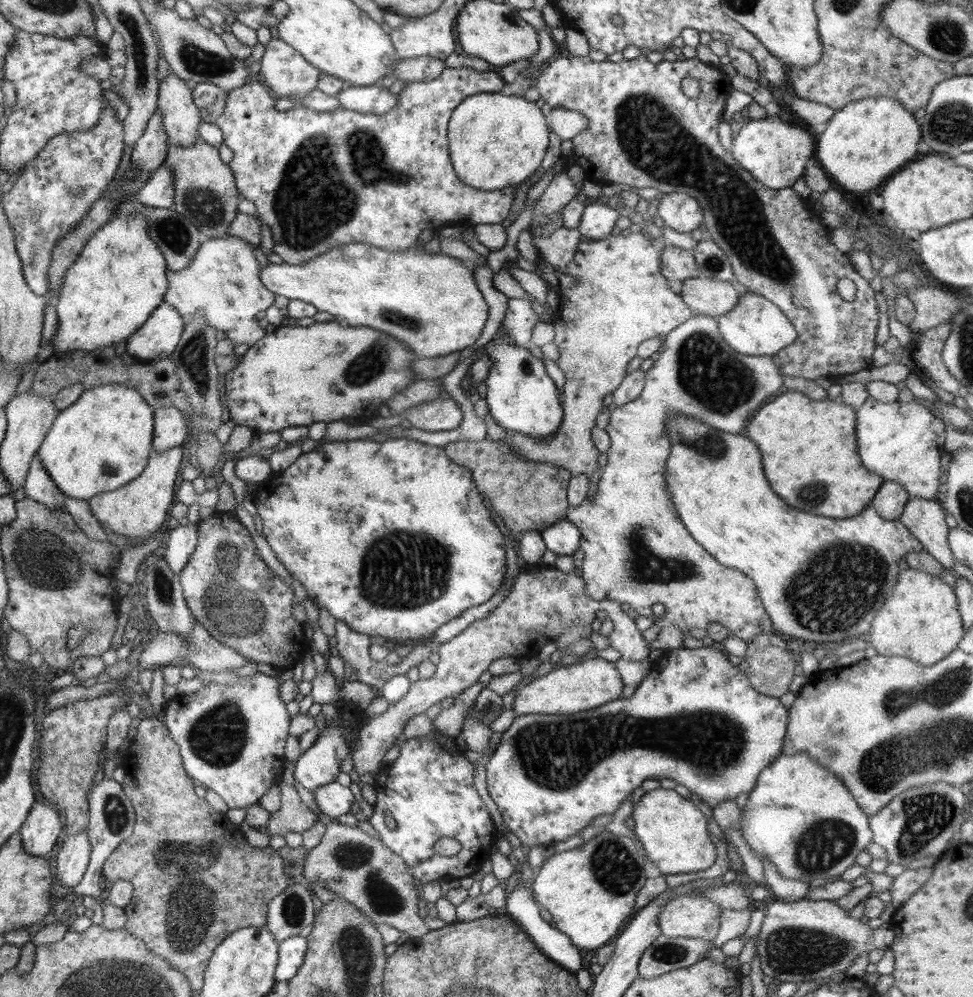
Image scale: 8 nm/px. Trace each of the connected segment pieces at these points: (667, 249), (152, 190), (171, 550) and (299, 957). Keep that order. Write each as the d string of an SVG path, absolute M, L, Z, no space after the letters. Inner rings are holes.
M670 244L661 249L661 274L669 281L686 281L688 278L702 276L696 265L692 252L686 251Z
M165 164L151 174L146 184L141 186L136 200L146 207L169 209L174 204L175 190L172 169Z
M189 522L187 525L179 525L168 535L163 558L174 574L179 574L184 566L186 566L190 555L196 548L198 536L197 524L198 522Z
M300 935L291 936L279 942L279 957L275 968L275 979L277 981L289 981L302 967L307 950L307 938Z

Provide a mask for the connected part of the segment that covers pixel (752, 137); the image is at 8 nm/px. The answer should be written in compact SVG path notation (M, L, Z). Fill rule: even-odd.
M778 115L764 119L750 119L734 135L731 148L734 160L757 181L768 188L778 190L792 187L805 173L806 162L814 154L814 139L798 120L794 124L782 121Z

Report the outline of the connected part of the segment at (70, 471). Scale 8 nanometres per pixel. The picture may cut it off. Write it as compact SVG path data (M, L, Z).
M92 386L82 391L74 404L58 412L37 455L60 492L88 501L142 474L152 451L153 411L129 386Z

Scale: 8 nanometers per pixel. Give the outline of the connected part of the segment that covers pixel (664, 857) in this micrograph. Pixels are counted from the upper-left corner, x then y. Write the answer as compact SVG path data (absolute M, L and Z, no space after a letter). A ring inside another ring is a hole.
M659 787L646 791L643 796L633 806L634 818L633 831L638 838L640 848L645 851L649 861L654 862L662 874L688 874L690 872L700 872L708 870L716 860L716 847L714 841L708 835L707 819L690 798L682 797L674 789L664 789Z

